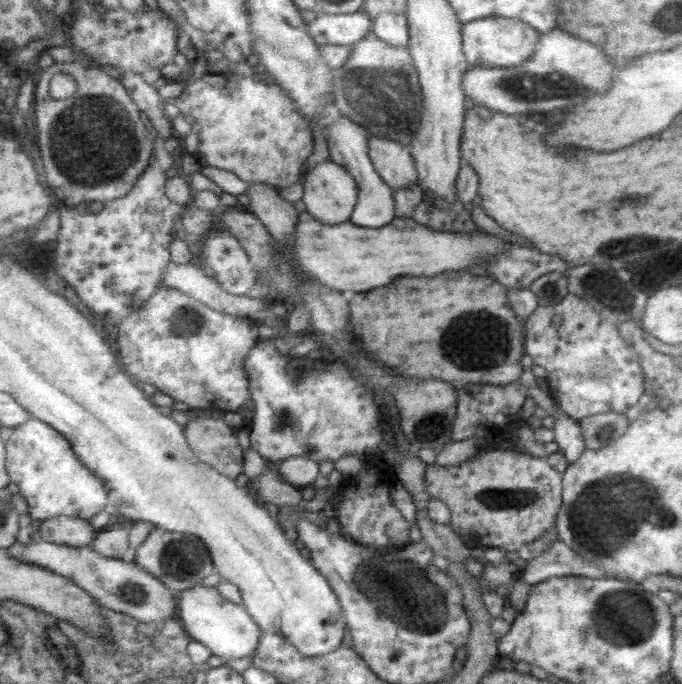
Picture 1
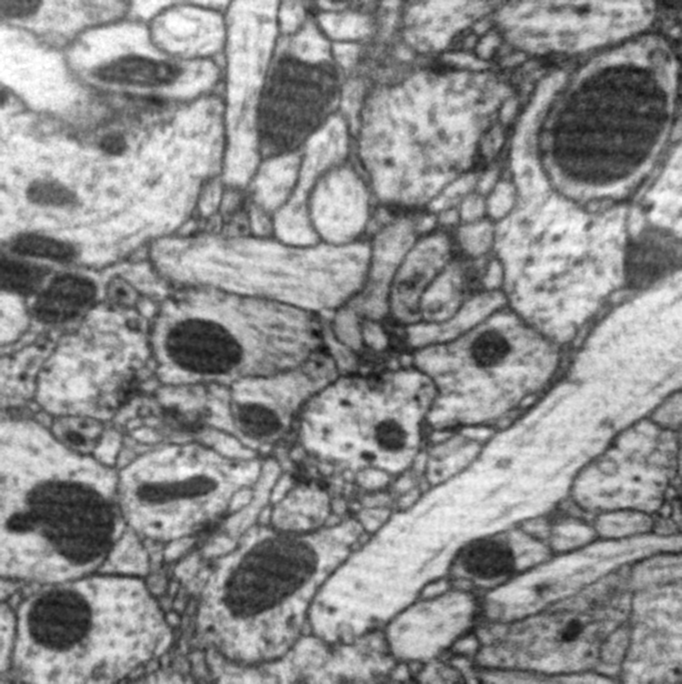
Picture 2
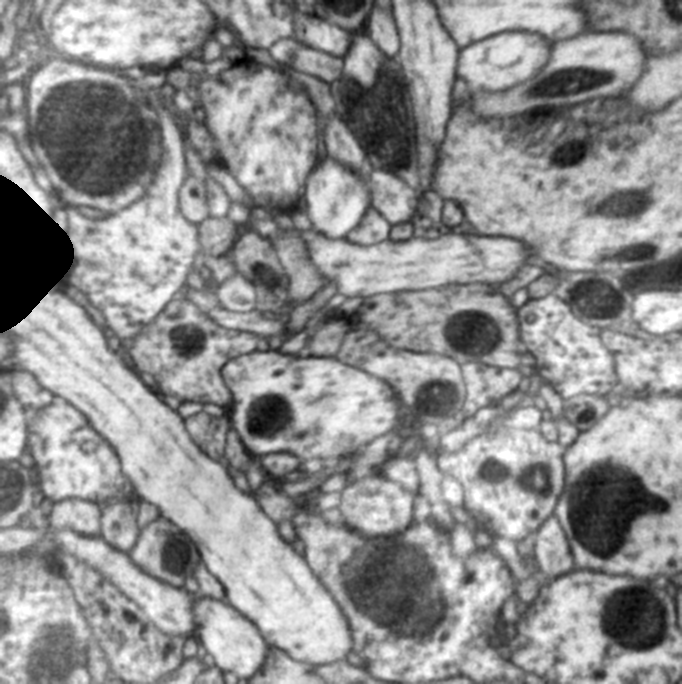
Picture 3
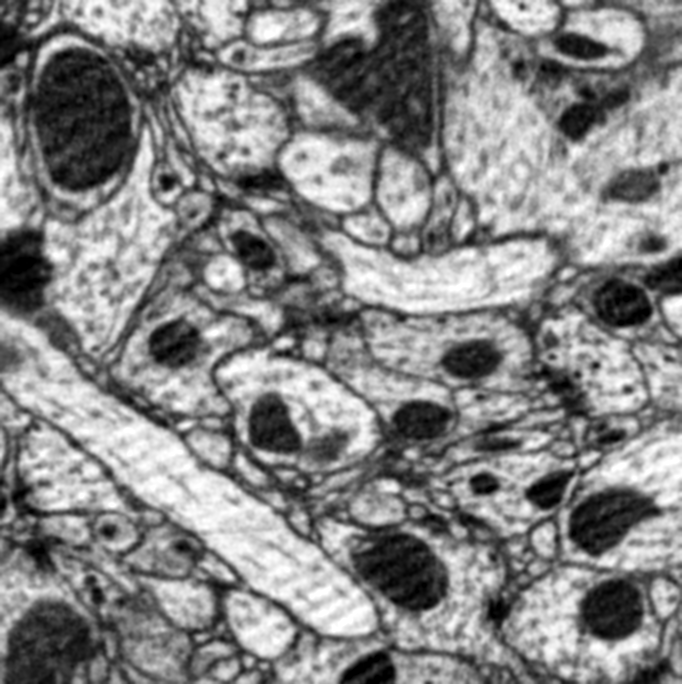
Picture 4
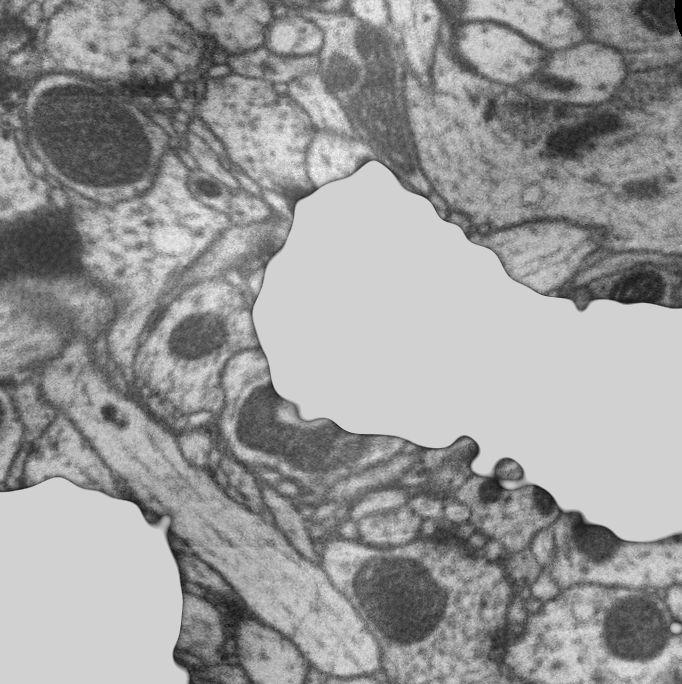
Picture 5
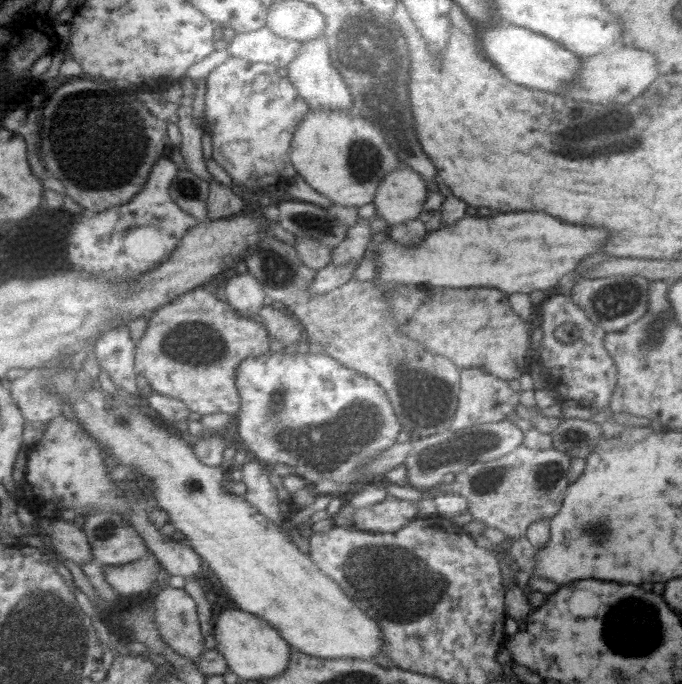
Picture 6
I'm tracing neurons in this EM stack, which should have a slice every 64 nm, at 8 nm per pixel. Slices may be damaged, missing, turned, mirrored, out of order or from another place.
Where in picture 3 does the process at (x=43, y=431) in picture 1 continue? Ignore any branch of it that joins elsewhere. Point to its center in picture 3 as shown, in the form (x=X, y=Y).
(x=72, y=458)

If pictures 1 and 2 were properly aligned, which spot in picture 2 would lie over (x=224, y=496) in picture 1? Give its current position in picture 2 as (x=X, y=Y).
(x=438, y=505)

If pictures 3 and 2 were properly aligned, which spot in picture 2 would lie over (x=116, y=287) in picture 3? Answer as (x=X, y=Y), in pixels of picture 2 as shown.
(x=571, y=292)

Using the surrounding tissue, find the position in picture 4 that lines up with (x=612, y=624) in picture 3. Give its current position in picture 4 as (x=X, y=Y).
(x=588, y=611)

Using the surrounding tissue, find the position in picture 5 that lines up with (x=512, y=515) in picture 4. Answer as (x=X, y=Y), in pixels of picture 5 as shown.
(x=514, y=530)

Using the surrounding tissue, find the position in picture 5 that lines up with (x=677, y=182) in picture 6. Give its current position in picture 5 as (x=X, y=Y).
(x=681, y=176)

